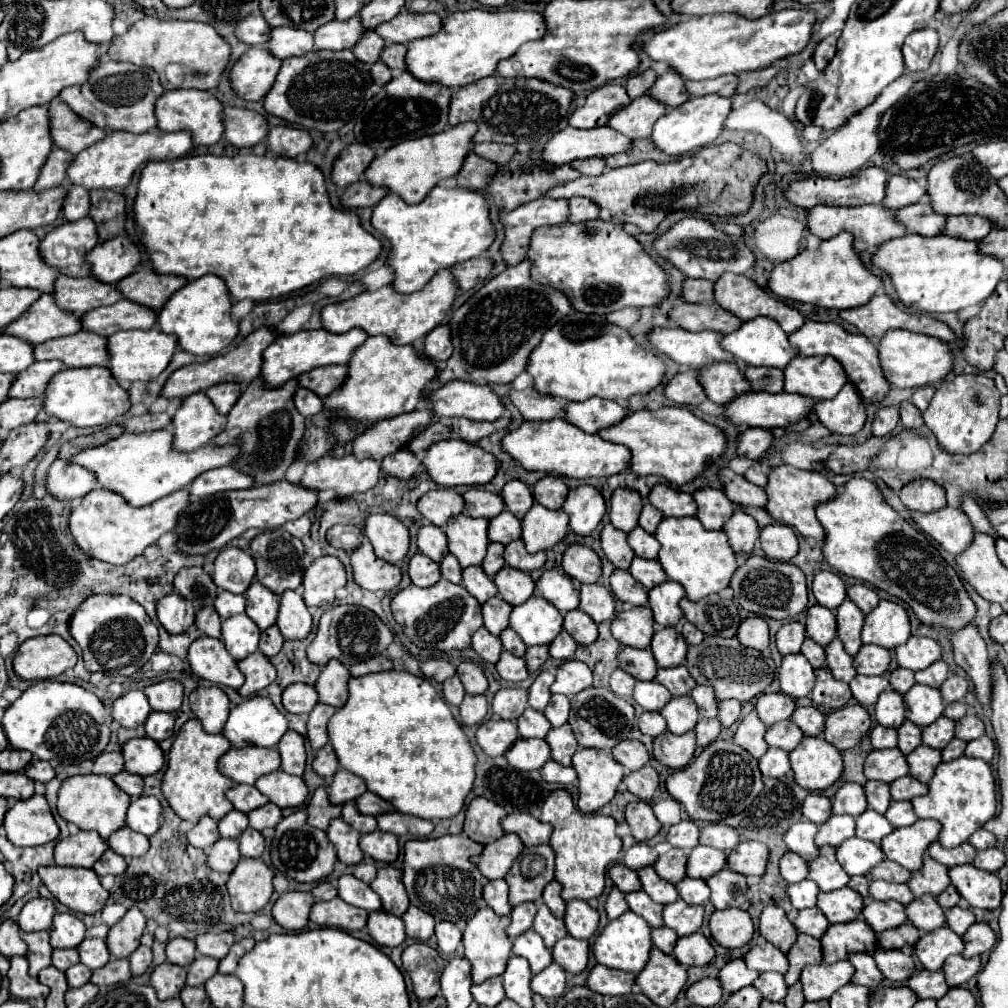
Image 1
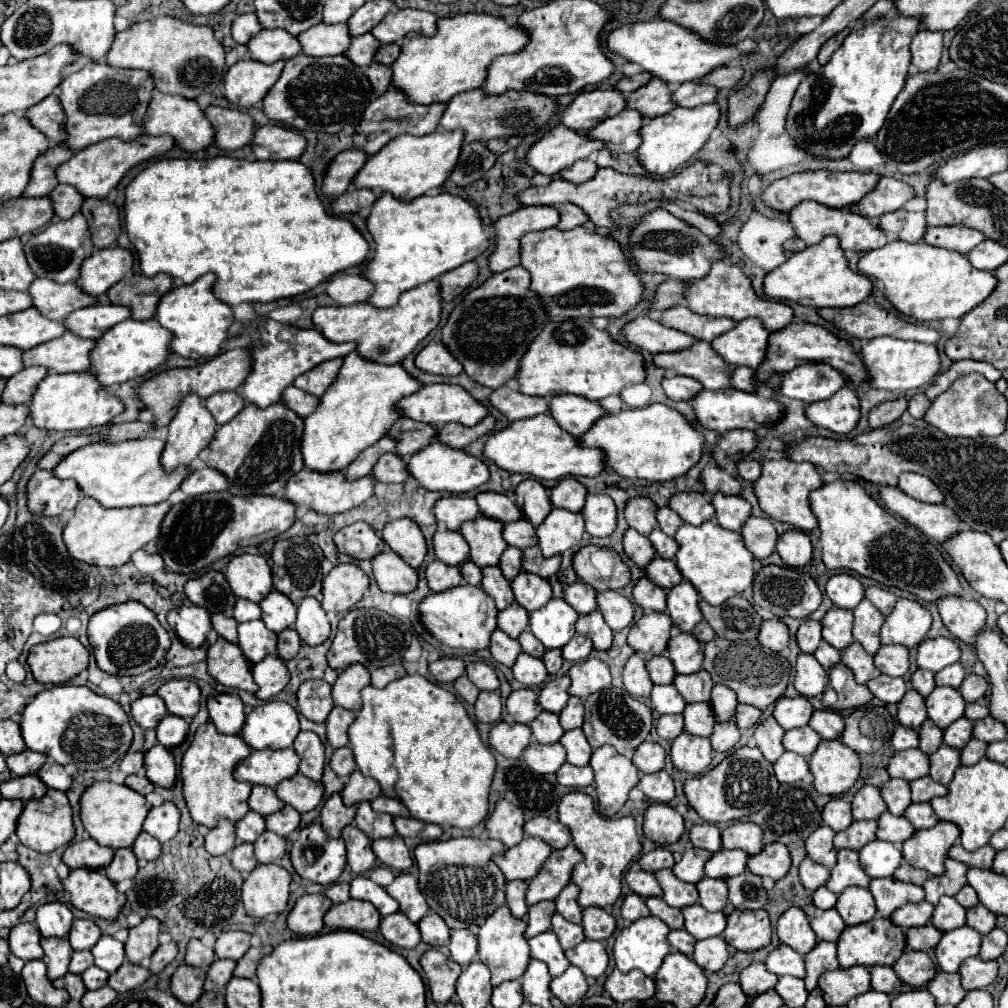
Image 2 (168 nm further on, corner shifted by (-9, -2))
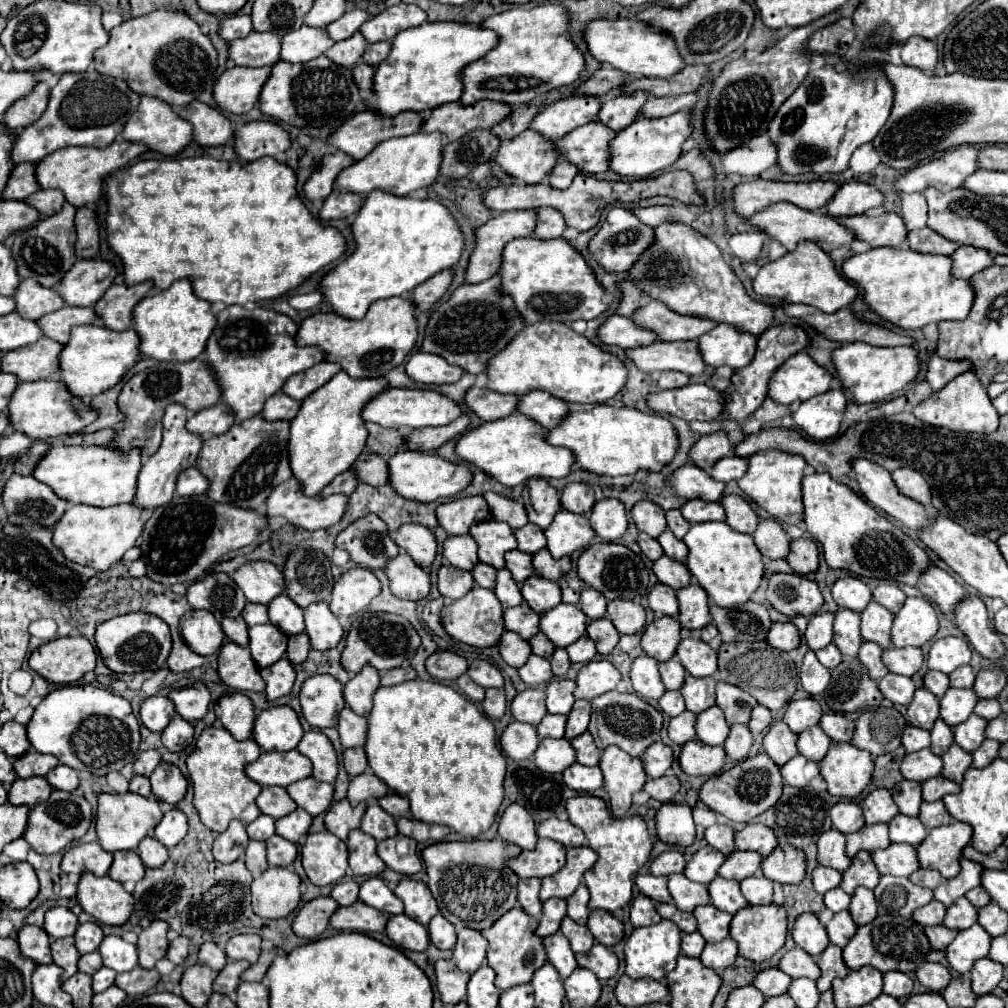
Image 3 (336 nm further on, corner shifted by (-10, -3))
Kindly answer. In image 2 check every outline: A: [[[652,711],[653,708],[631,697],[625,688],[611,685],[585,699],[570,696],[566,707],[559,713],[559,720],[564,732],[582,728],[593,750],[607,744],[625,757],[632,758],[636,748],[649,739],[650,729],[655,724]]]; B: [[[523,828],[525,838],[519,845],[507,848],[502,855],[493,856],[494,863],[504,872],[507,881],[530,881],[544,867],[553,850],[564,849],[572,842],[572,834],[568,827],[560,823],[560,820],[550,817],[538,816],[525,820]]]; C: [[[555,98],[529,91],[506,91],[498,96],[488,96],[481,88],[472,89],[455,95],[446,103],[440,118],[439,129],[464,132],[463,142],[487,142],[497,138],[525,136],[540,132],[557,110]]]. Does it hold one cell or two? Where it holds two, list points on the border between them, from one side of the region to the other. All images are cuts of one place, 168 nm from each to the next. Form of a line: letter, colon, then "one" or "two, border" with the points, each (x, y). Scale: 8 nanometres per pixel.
A: two, border (584, 699), (582, 702), (584, 708), (582, 727)
B: two, border (525, 836), (535, 836), (542, 839), (552, 850)
C: one

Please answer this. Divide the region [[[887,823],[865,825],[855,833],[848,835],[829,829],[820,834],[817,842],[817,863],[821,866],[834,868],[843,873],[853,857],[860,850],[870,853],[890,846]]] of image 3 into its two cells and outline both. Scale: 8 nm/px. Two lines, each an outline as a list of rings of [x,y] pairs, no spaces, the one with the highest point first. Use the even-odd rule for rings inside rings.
[[[887,823],[865,825],[855,833],[846,835],[845,853],[849,858],[855,857],[860,850],[870,853],[890,846]]]
[[[829,829],[820,834],[817,842],[817,863],[821,866],[834,868],[843,873],[849,865],[852,858],[845,853],[846,835],[838,832],[836,829]]]

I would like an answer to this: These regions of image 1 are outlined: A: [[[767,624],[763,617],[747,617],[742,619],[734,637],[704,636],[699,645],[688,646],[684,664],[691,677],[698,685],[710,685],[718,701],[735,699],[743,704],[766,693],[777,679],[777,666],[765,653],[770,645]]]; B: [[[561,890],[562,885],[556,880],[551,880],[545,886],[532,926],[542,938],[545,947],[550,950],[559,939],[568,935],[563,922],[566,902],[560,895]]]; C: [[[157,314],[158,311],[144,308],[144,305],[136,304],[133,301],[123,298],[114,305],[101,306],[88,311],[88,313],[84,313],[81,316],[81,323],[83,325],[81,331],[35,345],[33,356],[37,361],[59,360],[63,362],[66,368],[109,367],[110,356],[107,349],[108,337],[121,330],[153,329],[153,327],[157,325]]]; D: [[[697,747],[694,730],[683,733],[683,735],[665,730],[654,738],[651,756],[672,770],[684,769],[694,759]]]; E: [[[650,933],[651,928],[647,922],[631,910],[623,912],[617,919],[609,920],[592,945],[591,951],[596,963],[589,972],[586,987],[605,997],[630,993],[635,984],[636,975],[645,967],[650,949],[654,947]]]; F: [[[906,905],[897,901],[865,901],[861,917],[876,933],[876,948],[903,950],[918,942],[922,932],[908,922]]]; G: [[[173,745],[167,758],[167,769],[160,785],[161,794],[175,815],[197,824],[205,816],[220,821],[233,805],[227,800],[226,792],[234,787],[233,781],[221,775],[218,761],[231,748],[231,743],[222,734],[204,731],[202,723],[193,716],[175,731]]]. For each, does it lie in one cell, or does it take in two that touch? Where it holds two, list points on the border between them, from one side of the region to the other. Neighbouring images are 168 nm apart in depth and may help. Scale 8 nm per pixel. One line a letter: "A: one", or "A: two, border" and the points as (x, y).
A: two, border (736, 636), (744, 646), (764, 652)
B: two, border (541, 902), (555, 916), (562, 918)
C: two, border (83, 328), (102, 334), (107, 338)
D: one
E: two, border (595, 963), (605, 964), (610, 968), (622, 969), (631, 972), (635, 976)
F: two, border (907, 922), (905, 921), (892, 928), (886, 928), (876, 934)
G: one

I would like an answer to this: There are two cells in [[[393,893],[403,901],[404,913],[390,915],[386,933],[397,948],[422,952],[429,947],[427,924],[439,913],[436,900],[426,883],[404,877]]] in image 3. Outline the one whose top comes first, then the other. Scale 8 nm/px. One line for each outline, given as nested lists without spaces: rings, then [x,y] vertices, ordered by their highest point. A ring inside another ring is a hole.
[[[404,877],[396,885],[392,891],[403,901],[406,916],[427,927],[429,920],[439,913],[429,887],[411,877]]]
[[[405,913],[390,915],[386,933],[400,950],[422,952],[429,947],[430,940],[426,926],[409,918]]]

